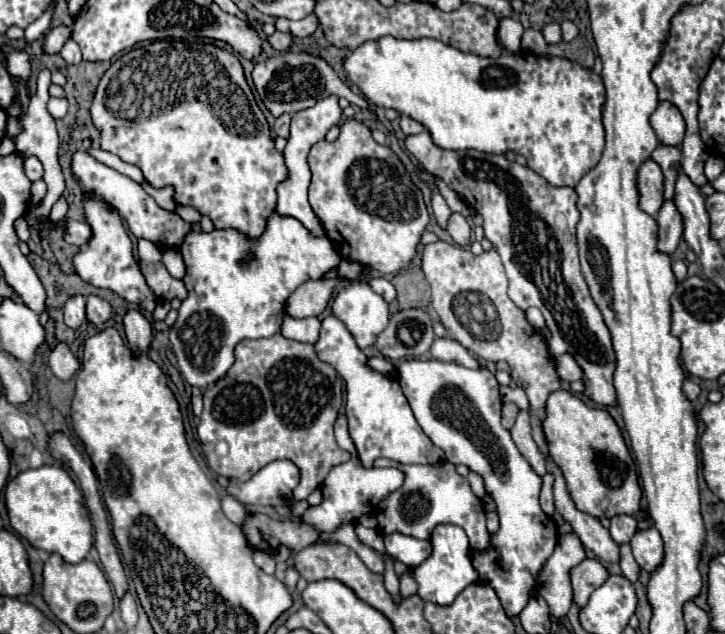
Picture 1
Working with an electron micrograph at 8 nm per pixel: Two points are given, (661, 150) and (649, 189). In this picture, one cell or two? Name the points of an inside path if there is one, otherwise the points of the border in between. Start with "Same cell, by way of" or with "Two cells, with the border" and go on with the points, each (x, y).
Two cells, with the border (651, 158), (654, 161), (656, 161), (658, 165), (660, 165), (662, 170), (664, 176), (665, 200)

